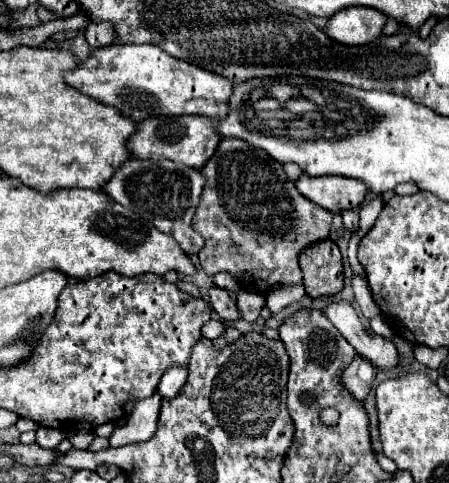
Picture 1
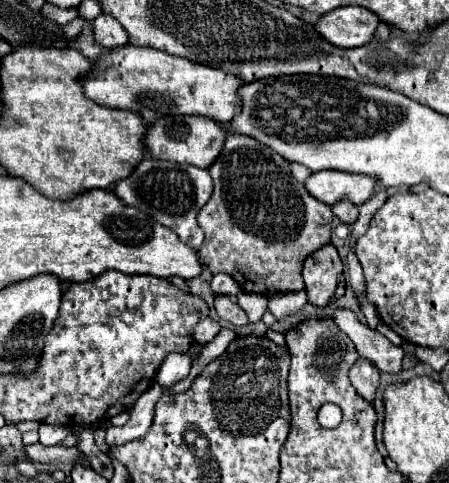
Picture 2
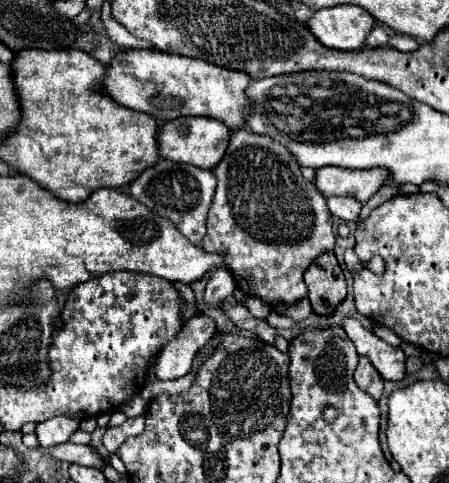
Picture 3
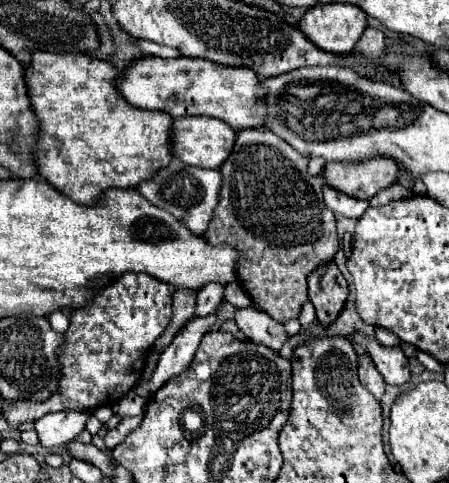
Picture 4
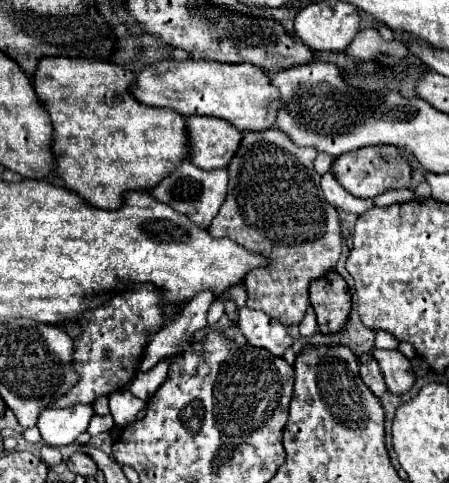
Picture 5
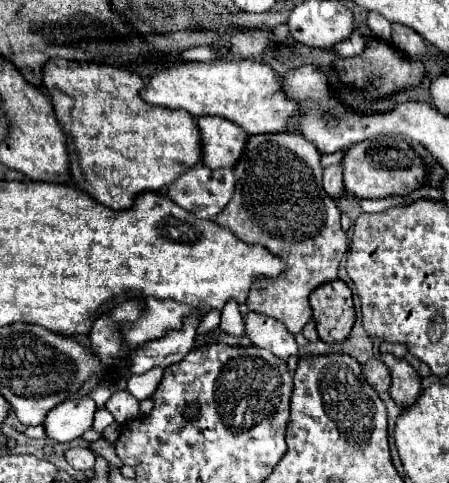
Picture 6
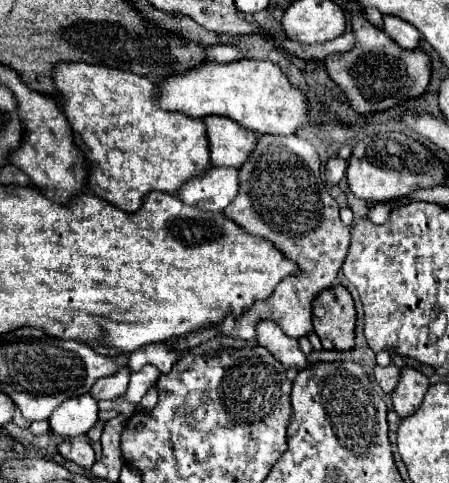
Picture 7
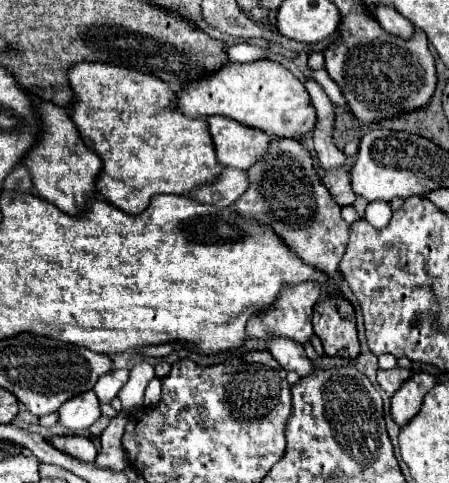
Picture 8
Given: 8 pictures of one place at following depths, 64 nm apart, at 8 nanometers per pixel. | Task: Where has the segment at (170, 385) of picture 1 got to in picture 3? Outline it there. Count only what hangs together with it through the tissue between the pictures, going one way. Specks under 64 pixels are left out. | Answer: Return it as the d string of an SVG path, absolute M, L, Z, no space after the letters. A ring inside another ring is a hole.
M205 314L192 318L184 324L178 338L172 340L164 352L160 352L156 362L156 378L158 380L176 380L190 372L194 354L208 344L208 340L217 332L213 319Z

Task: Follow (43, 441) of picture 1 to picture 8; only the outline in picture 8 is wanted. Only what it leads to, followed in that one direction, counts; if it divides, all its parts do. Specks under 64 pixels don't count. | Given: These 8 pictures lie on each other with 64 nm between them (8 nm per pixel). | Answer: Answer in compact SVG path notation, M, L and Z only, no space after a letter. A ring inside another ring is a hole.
M84 392L66 400L58 410L58 424L64 426L70 434L82 434L100 418L100 402L96 394Z

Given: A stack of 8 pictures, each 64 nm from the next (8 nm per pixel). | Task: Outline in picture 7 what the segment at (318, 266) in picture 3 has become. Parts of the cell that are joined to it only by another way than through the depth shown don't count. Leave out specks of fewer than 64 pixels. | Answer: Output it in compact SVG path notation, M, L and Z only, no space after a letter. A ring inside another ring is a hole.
M334 286L316 296L312 302L314 308L314 332L318 334L322 346L326 350L350 350L354 346L354 324L356 324L356 310L350 292L344 286Z

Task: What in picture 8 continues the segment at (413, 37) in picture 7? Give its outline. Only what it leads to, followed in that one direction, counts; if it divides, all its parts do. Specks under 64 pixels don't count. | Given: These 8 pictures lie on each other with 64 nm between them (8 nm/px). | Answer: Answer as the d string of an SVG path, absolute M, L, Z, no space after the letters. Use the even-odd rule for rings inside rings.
M376 6L376 20L380 22L380 26L384 26L384 30L392 32L394 36L400 36L404 40L414 36L414 26L390 6Z

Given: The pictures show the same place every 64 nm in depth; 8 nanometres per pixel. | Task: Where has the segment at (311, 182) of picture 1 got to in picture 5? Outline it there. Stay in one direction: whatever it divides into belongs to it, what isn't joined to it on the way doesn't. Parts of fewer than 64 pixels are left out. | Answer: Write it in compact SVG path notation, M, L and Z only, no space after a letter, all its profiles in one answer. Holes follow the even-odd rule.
M368 146L358 152L344 154L334 160L330 172L340 182L340 186L358 198L374 198L386 190L394 188L410 188L410 168L408 154L404 150L396 150L392 146Z

